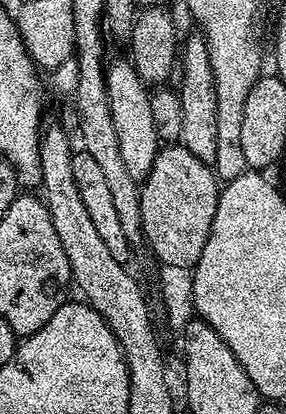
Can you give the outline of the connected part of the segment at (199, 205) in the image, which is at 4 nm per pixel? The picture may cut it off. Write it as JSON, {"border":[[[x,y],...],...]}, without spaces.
{"border":[[[179,142],[161,147],[160,152],[154,158],[154,166],[150,174],[139,185],[144,239],[147,247],[152,247],[152,252],[157,256],[161,265],[195,269],[198,258],[202,258],[206,238],[210,238],[210,226],[214,226],[214,214],[218,210],[220,189],[221,185],[216,179],[211,164],[202,162],[202,158],[196,158],[194,154],[190,154],[190,150],[183,148]]]}

